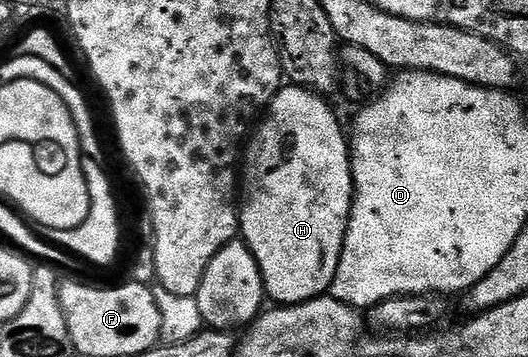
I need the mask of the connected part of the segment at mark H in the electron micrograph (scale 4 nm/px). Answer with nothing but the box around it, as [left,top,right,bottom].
[239,83,353,307]

